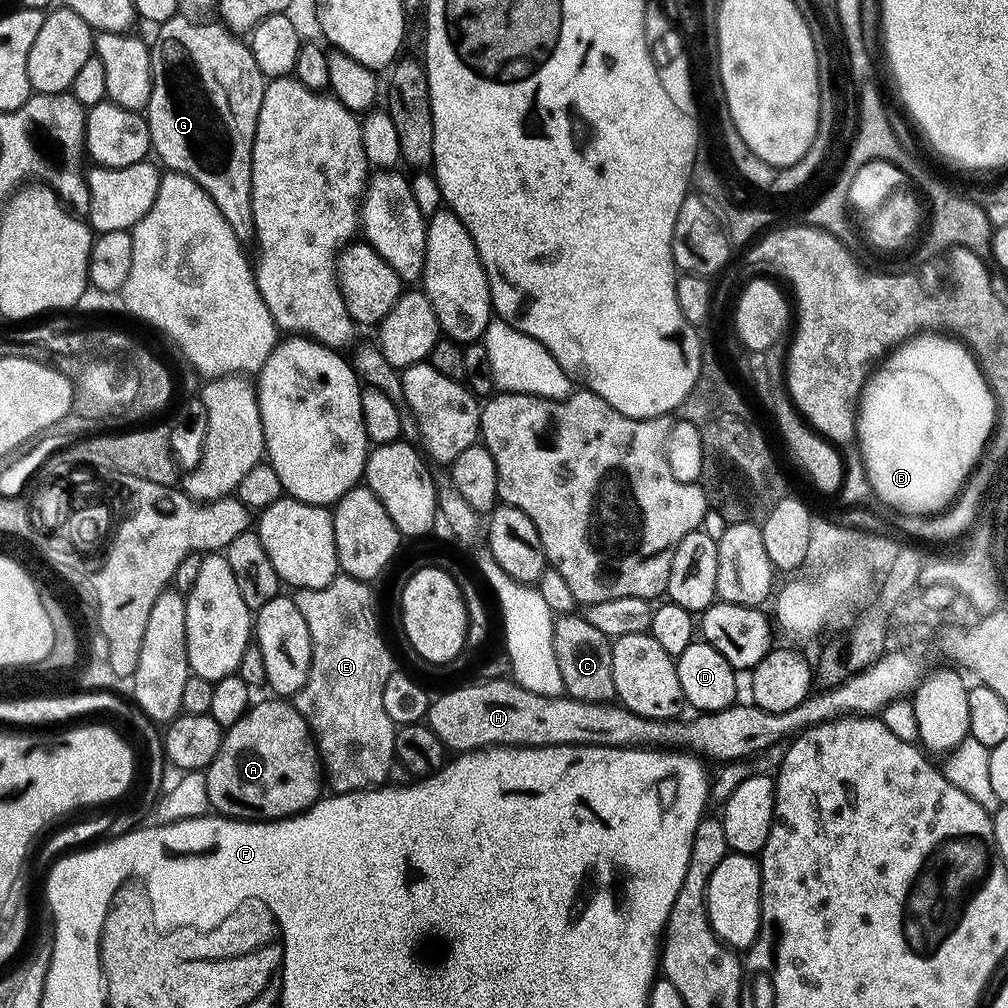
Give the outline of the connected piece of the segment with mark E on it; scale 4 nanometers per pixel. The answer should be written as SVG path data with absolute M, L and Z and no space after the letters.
M338 574L326 586L294 592L312 643L308 677L294 703L312 731L327 787L329 784L333 793L381 787L396 760L398 726L382 706L382 686L386 686L394 664L391 650L380 637L368 588L363 580Z

